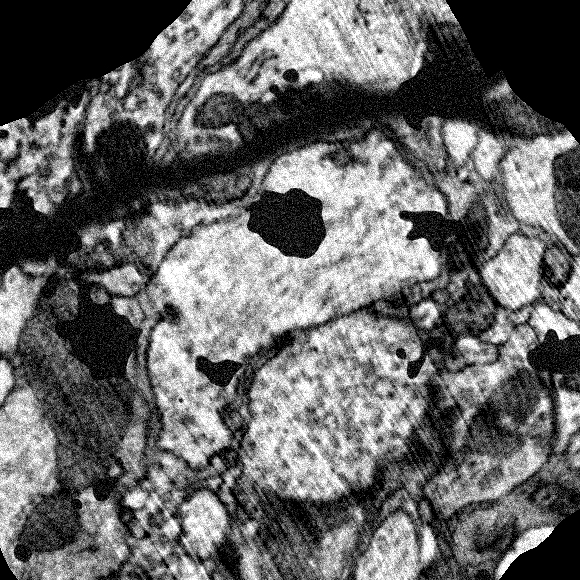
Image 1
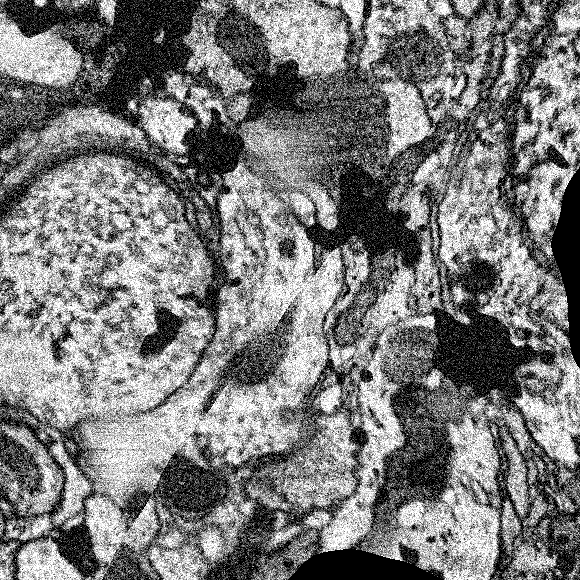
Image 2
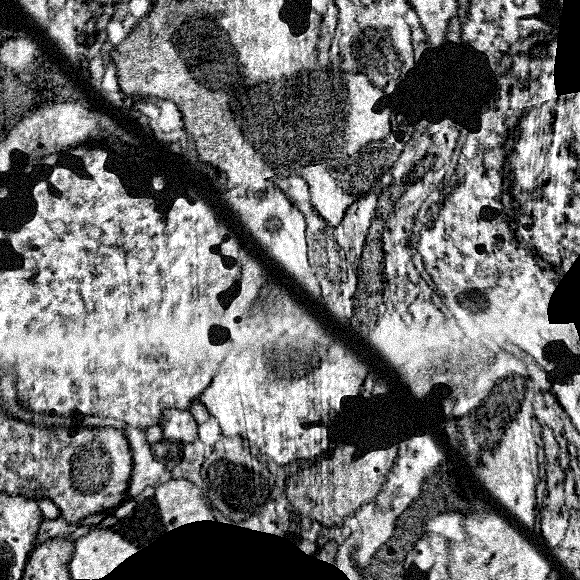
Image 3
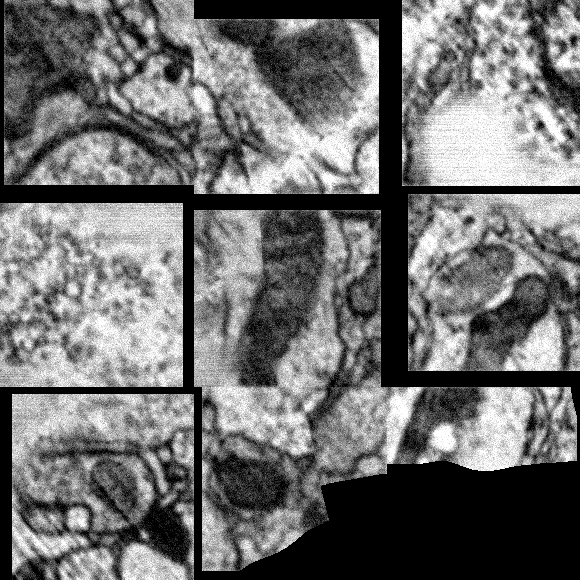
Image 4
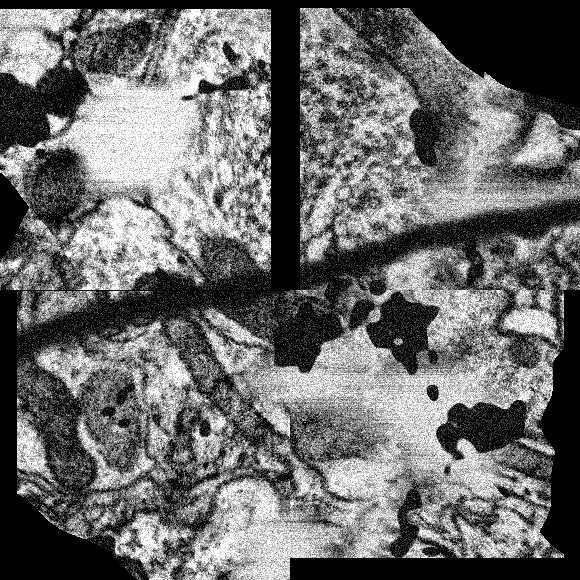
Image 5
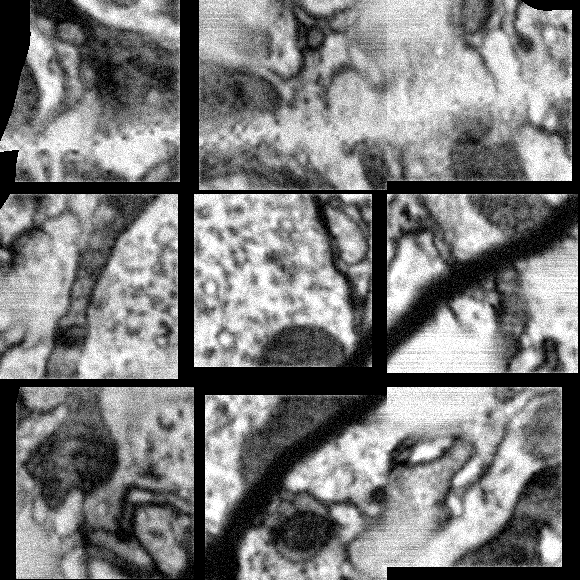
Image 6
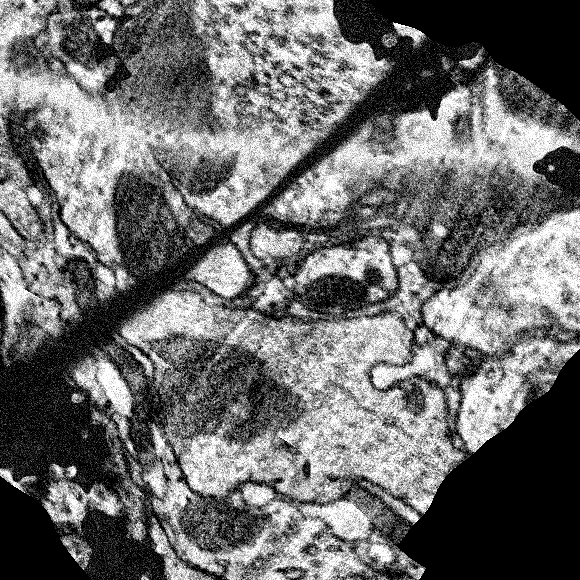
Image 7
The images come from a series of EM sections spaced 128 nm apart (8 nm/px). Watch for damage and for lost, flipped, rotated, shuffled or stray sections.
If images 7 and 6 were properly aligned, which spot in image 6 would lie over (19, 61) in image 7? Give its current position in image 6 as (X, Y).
(312, 529)

